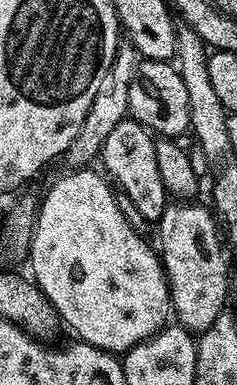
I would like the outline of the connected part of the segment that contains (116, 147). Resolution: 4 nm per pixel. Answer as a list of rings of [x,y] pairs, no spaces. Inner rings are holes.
[[[133,117],[122,119],[120,125],[116,125],[112,133],[108,133],[100,152],[100,163],[106,166],[105,174],[113,180],[121,194],[123,191],[130,198],[129,206],[137,211],[143,220],[157,221],[162,218],[168,205],[168,192],[164,181],[160,181],[160,164],[156,161],[156,139],[149,127]]]

